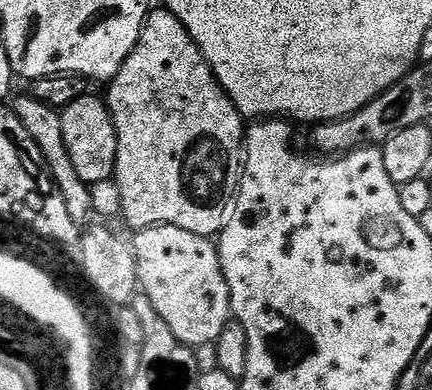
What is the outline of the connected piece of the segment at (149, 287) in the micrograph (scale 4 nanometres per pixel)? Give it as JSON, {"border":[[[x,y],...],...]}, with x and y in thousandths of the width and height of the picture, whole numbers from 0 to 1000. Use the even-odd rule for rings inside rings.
{"border":[[[363,574],[356,585],[331,585],[310,605],[317,608],[306,608],[303,623],[313,641],[313,662],[317,664],[317,726],[324,746],[350,774],[350,785],[359,785],[368,815],[377,815],[377,826],[387,826],[387,836],[396,836],[396,856],[405,856],[405,867],[414,867],[414,877],[440,887],[458,887],[456,882],[491,885],[507,867],[516,836],[528,831],[535,818],[530,736],[525,733],[525,713],[512,690],[512,664],[502,649],[502,626],[486,608],[442,600],[433,590],[414,590],[414,579],[405,579],[403,574]]]}

